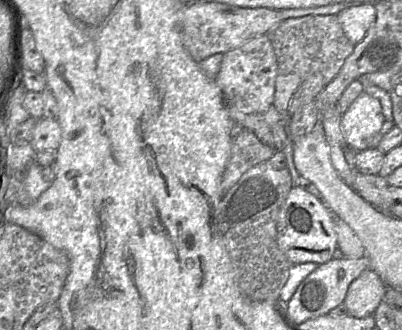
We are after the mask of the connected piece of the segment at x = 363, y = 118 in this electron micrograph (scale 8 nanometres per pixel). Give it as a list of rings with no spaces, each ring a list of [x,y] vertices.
[[[364,92],[342,115],[342,132],[346,143],[354,151],[369,148],[370,141],[386,121],[380,102]]]

